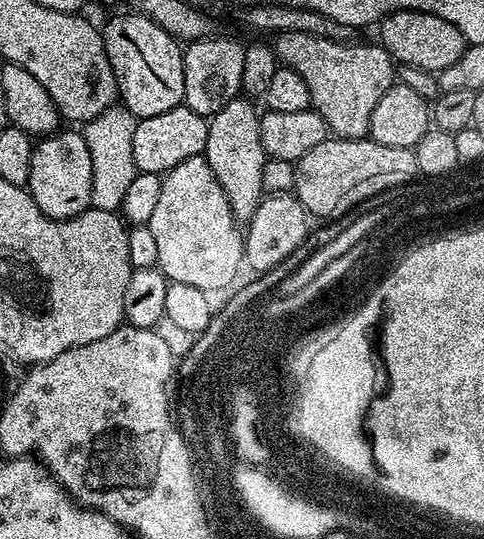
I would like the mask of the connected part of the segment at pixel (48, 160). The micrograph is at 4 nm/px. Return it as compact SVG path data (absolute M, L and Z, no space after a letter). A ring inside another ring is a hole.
M59 130L47 135L35 146L28 190L36 205L48 217L70 219L91 206L94 197L92 153L88 153L86 136L81 130Z

